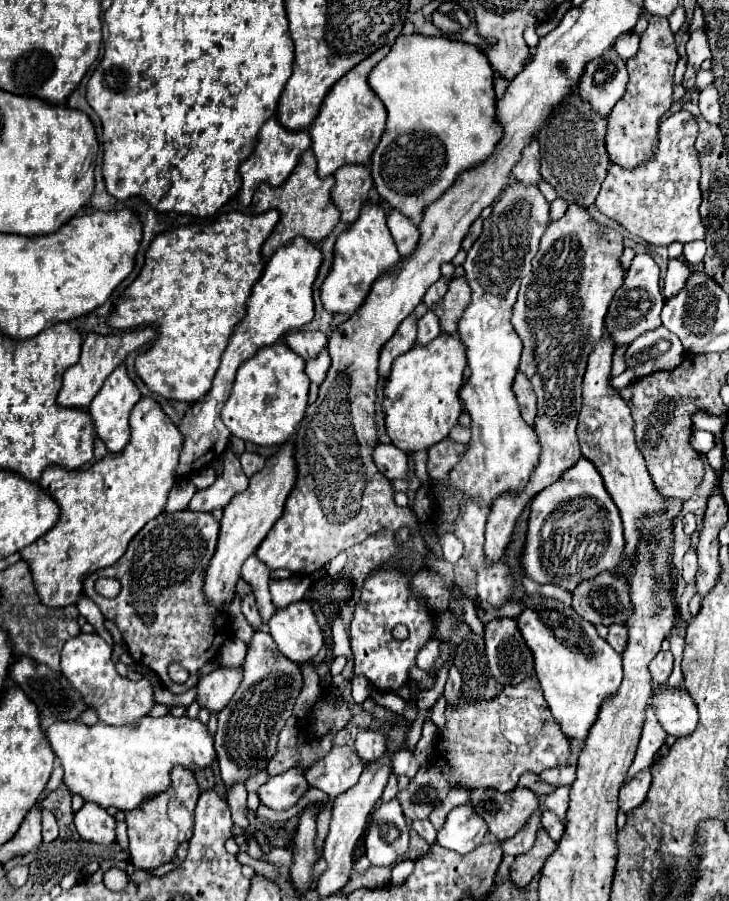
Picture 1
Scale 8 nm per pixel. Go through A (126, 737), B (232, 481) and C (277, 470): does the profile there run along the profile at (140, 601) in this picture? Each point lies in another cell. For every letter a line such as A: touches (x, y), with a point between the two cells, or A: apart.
A: apart
B: touches (198, 512)
C: touches (204, 575)

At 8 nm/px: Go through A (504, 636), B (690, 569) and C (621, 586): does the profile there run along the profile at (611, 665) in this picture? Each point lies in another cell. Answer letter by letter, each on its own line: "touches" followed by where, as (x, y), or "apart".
A: touches (527, 646)
B: apart
C: touches (581, 616)

